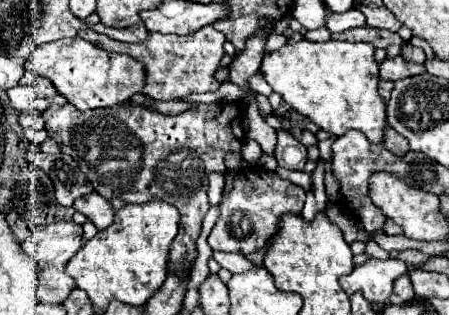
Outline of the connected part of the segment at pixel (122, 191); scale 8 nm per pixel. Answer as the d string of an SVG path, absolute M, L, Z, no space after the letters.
M70 102L64 106L52 104L42 112L46 122L46 132L52 140L58 142L60 150L70 154L86 178L92 182L94 190L106 200L122 198L124 202L148 202L152 198L174 204L180 210L180 236L174 238L170 246L168 268L176 274L186 272L198 256L196 240L200 236L204 214L210 208L208 200L208 176L210 172L226 172L226 154L240 154L240 138L234 132L234 124L240 124L240 108L238 104L220 102L220 104L202 104L178 116L162 116L156 110L142 108L136 102L126 102L110 108L96 108L80 112Z

